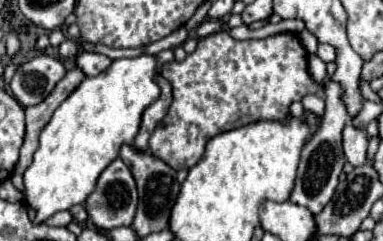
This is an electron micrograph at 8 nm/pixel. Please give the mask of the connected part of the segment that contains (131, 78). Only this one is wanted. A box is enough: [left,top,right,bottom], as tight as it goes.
[25,56,159,224]

